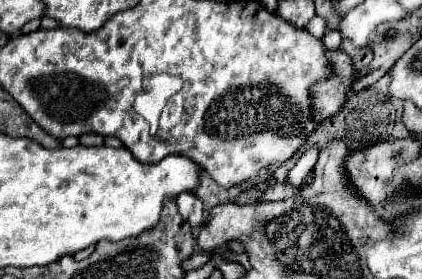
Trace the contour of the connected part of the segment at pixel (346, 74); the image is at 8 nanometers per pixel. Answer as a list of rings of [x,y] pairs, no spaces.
[[[328,50],[326,58],[330,60],[332,76],[328,76],[326,80],[318,80],[318,84],[310,90],[310,96],[314,96],[316,122],[332,118],[342,110],[344,102],[350,96],[350,86],[356,80],[354,62],[346,52]]]

